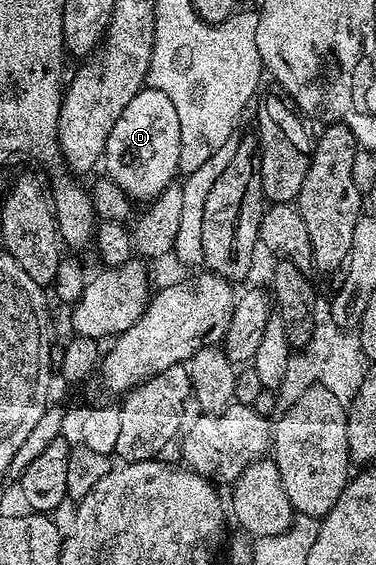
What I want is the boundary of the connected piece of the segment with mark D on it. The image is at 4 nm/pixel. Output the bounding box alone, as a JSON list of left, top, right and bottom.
[104,88,180,200]

